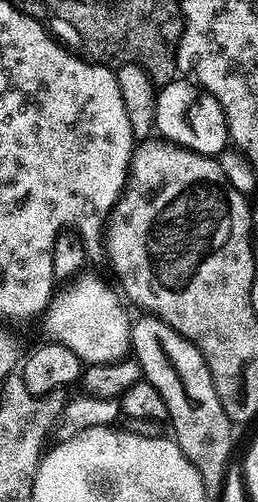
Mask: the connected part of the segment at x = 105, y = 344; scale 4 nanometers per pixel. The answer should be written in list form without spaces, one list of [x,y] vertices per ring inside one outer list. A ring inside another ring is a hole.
[[[88,275],[75,279],[69,286],[61,287],[64,289],[61,292],[59,289],[47,301],[44,328],[55,343],[74,350],[74,354],[78,354],[85,365],[121,360],[129,353],[132,342],[130,315],[124,310],[125,301],[115,287],[112,289],[106,281]]]

